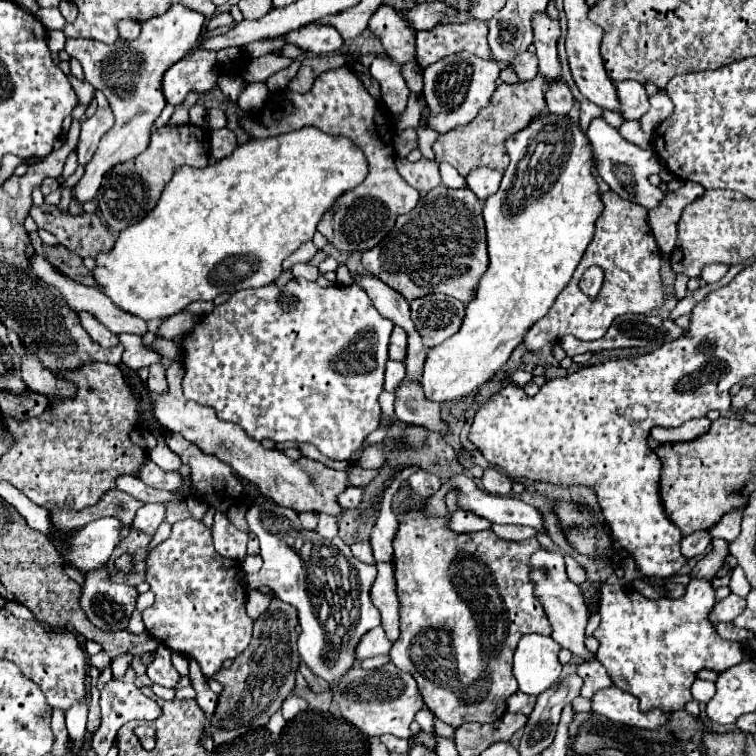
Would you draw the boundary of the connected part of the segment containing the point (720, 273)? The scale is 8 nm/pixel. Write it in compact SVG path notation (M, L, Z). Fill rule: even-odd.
M714 263L714 265L706 265L706 269L702 269L702 279L706 283L718 283L728 271L728 265L722 263Z

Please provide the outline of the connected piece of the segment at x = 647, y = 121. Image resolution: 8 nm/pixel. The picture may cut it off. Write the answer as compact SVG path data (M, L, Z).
M658 91L654 97L650 97L650 109L644 117L640 117L640 129L644 133L654 133L656 127L670 117L672 113L672 101L670 97L666 97L664 91Z

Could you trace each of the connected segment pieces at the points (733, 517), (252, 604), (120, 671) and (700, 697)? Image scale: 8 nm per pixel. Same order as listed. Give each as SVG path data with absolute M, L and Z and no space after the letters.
M742 509L732 511L728 515L724 515L720 519L720 523L716 523L710 529L710 537L712 539L724 539L724 541L734 541L740 533L740 517L742 517Z
M248 591L248 595L246 595L246 609L248 609L250 617L252 619L258 619L268 609L270 601L272 599L268 595L262 595L258 591Z
M122 653L122 655L118 655L118 657L114 657L112 659L112 673L114 673L114 677L122 677L124 675L124 671L130 667L130 663L132 663L132 653Z
M698 679L698 681L694 681L694 685L692 685L692 697L694 697L698 703L708 703L708 701L714 697L714 693L716 693L716 689L714 689L714 683L710 683L710 681Z

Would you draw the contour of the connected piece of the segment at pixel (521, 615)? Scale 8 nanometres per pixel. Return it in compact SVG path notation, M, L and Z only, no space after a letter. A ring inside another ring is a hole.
M422 505L416 507L416 509L410 509L410 511L404 511L404 513L396 513L398 521L400 521L400 527L398 527L398 533L394 537L394 575L396 575L396 593L398 593L398 599L400 599L400 619L402 619L402 633L400 633L400 639L392 645L390 649L390 659L392 663L410 673L416 683L418 683L418 689L422 693L422 699L424 703L428 705L428 709L438 715L444 723L448 723L450 727L460 727L462 723L468 723L468 721L476 721L476 723L494 723L498 717L502 717L506 713L506 699L518 691L518 683L514 681L512 677L512 655L514 655L514 649L520 641L522 635L526 633L540 633L540 635L550 635L550 621L546 619L546 613L542 613L542 605L538 605L538 599L532 597L532 581L528 579L528 559L530 559L530 553L534 553L536 549L540 549L540 543L536 541L536 537L532 539L526 539L526 541L518 541L518 543L512 543L512 541L504 541L500 537L496 537L492 531L478 531L478 533L462 533L462 535L456 535L452 531L448 531L446 523L448 523L448 517L446 519L438 519L438 517L426 517L424 511L422 511Z

